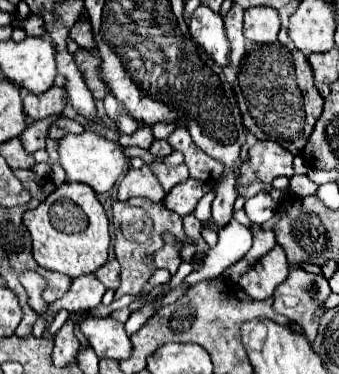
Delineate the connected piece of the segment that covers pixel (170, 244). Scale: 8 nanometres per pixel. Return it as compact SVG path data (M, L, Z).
M164 235L164 247L160 251L156 251L156 255L152 255L152 263L156 269L166 269L172 275L176 273L178 265L182 263L182 247L194 243L192 239L184 239L184 243L176 243L176 239L168 239L168 235Z

